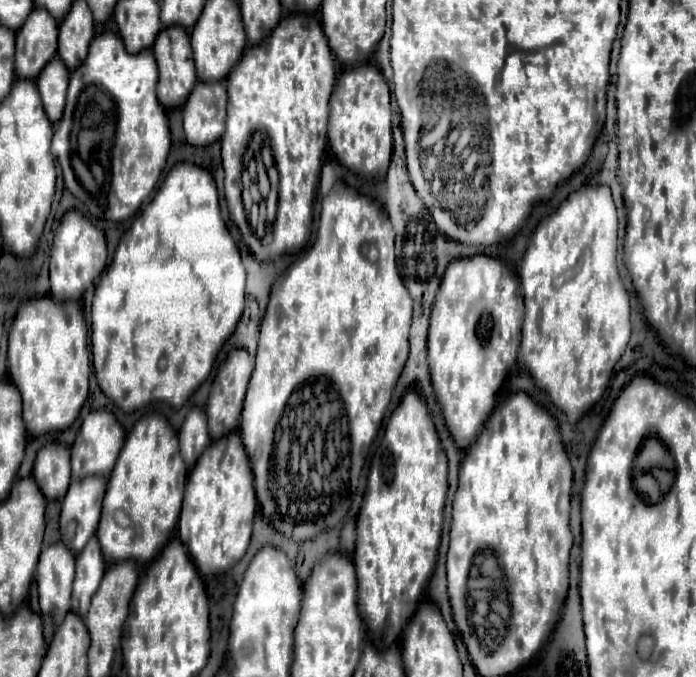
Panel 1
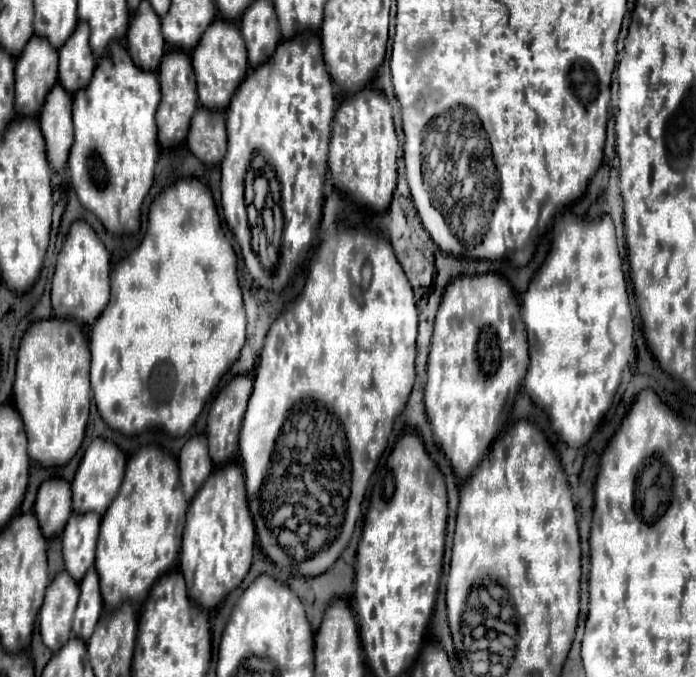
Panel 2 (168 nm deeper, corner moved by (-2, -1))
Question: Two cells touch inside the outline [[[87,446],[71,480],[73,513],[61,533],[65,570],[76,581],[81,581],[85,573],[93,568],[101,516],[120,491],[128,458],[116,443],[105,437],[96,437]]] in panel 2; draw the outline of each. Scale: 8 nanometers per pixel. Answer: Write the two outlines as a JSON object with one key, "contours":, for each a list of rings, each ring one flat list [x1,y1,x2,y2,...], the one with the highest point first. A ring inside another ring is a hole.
{"contours":[[[96,437,87,446,71,480,72,508,76,513,96,512,102,516,120,491,128,456,105,437]],[[73,512,61,533,65,570,76,581,93,568,100,523,101,516,96,512]]]}

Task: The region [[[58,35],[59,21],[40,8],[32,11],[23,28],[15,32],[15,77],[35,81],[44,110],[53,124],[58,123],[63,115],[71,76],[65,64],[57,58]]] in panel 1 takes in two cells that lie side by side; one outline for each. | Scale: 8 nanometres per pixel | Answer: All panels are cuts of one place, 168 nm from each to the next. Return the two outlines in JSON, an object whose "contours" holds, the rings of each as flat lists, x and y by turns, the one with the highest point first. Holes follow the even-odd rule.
{"contours":[[[37,8,24,21,23,28,15,32,15,77,35,81,44,67,57,57,59,21,54,20,47,10]],[[54,57,35,80,48,118,58,123,63,115,71,72,59,58]]]}

